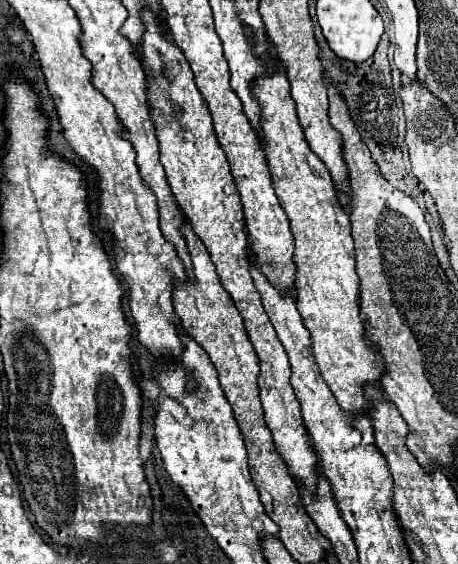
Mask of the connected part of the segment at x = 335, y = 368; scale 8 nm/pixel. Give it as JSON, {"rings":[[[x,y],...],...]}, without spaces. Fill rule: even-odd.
{"rings":[[[277,58],[275,74],[267,74],[267,78],[255,86],[255,98],[261,108],[261,150],[265,152],[273,188],[281,208],[289,216],[295,238],[293,262],[297,266],[297,310],[311,334],[315,362],[343,410],[367,412],[363,386],[377,384],[383,374],[383,360],[379,358],[379,352],[363,340],[363,322],[359,318],[359,278],[355,274],[355,252],[347,212],[337,202],[329,170],[305,140],[295,100],[291,98],[287,72]]]}

